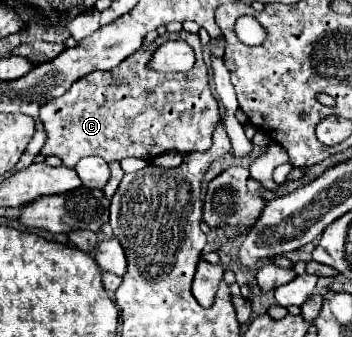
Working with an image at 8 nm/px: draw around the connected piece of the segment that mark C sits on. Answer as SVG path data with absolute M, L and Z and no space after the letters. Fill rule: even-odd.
M180 31L180 33L162 33L158 39L150 45L142 45L134 55L130 55L118 69L110 71L92 71L86 77L78 79L70 91L66 91L62 97L48 101L40 109L40 121L46 129L46 143L42 147L42 155L56 155L62 159L62 165L74 167L82 157L86 155L100 155L108 163L120 161L124 157L138 157L146 161L154 161L162 153L180 151L180 153L192 153L192 151L208 151L212 145L212 131L216 123L220 121L220 109L216 99L210 93L208 87L208 71L202 61L202 47L198 35ZM172 39L186 41L194 53L196 63L192 71L186 73L160 73L148 67L152 55L156 49Z

